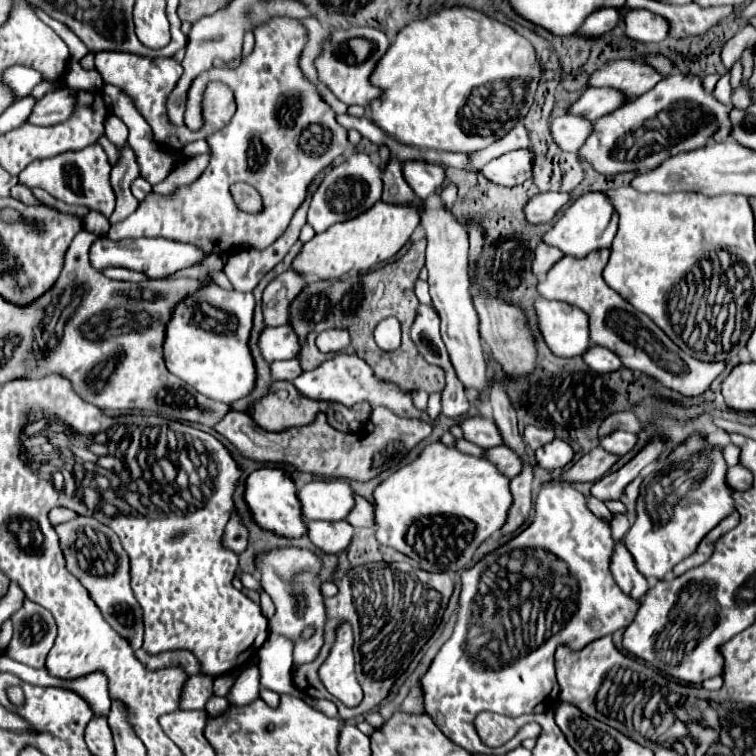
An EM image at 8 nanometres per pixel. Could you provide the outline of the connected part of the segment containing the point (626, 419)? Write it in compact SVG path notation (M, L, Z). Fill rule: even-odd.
M617 412L617 414L609 414L609 418L605 418L605 422L599 428L599 436L611 434L615 430L625 430L625 432L639 432L641 430L641 422L637 420L637 416L633 412Z

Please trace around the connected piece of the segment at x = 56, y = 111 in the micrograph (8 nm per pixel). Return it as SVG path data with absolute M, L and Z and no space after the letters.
M63 88L57 92L47 92L41 100L35 102L33 114L29 114L27 122L35 126L51 126L63 122L71 116L75 104L75 90Z

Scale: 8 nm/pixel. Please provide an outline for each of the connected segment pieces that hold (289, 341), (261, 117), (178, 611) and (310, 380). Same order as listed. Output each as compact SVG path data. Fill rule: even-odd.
M277 326L277 328L265 328L259 334L259 350L267 362L275 360L289 360L295 358L299 352L297 336L293 328L289 326Z
M273 18L267 24L255 28L253 34L255 34L255 48L237 70L217 70L217 68L205 70L205 74L199 74L193 80L193 86L189 88L185 118L201 118L201 96L203 96L203 90L209 80L225 82L233 90L235 102L237 102L237 112L233 114L233 120L223 130L219 130L217 134L211 134L207 138L211 160L209 160L209 166L205 168L205 172L195 182L181 186L171 194L161 196L157 192L151 192L129 218L111 226L111 230L107 232L107 238L125 240L125 238L141 238L141 236L167 236L169 240L189 242L189 244L197 246L203 254L217 254L217 256L233 254L245 246L263 250L263 248L271 246L285 232L295 210L305 200L305 190L307 190L309 182L323 168L327 168L337 156L341 156L347 150L347 130L335 122L335 112L329 108L329 104L325 104L319 98L315 86L311 82L307 82L299 70L299 54L307 40L305 28L293 18ZM311 124L321 124L327 130L327 142L329 142L327 150L321 148L323 144L311 144L311 146L317 146L317 156L305 154L301 150L301 142L299 142L301 134ZM235 182L245 182L261 194L261 198L263 198L261 212L247 214L243 210L237 210L231 190L229 190Z
M203 434L201 442L203 442L205 456L207 454L211 456L209 462L205 464L207 476L203 478L203 482L199 482L203 490L199 492L197 498L191 494L193 500L187 500L187 513L170 511L167 514L147 514L147 516L115 514L111 518L101 514L101 518L105 518L105 522L113 528L113 532L121 538L121 544L129 554L131 588L143 610L143 624L145 624L143 650L147 654L161 654L161 652L183 648L195 654L203 674L221 676L249 662L249 658L253 658L255 652L263 646L263 642L267 640L267 618L261 614L259 604L255 604L245 594L233 588L231 580L235 578L235 570L237 570L237 554L225 550L219 542L223 536L223 528L231 518L231 510L233 510L231 496L241 472L226 447L213 435Z
M337 354L329 360L325 360L321 366L317 366L315 370L309 372L301 372L293 384L297 386L297 390L301 390L301 394L305 394L307 398L313 400L327 400L327 402L341 402L345 406L353 406L361 400L367 400L371 406L387 406L393 412L401 414L401 416L409 416L409 418L421 418L425 422L429 422L429 416L425 410L417 410L411 402L411 394L409 392L401 392L395 384L391 382L383 382L379 378L375 378L373 370L369 368L367 362L363 362L357 356L349 356L349 354Z

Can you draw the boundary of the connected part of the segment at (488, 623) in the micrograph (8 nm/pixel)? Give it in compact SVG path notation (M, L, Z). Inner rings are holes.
M553 484L539 492L535 518L523 532L519 532L507 544L491 550L473 568L461 574L459 618L455 630L437 652L427 674L421 678L425 692L425 712L451 742L469 750L471 754L507 754L526 738L537 738L540 735L541 727L537 723L530 723L507 744L489 748L481 742L473 726L473 718L483 710L499 712L505 716L549 710L559 698L559 684L553 672L555 648L559 644L571 644L573 650L579 650L601 636L613 634L619 628L627 628L633 622L639 610L639 600L621 592L613 580L609 572L609 560L605 558L611 552L611 528L605 520L597 518L587 508L587 498L569 484Z

